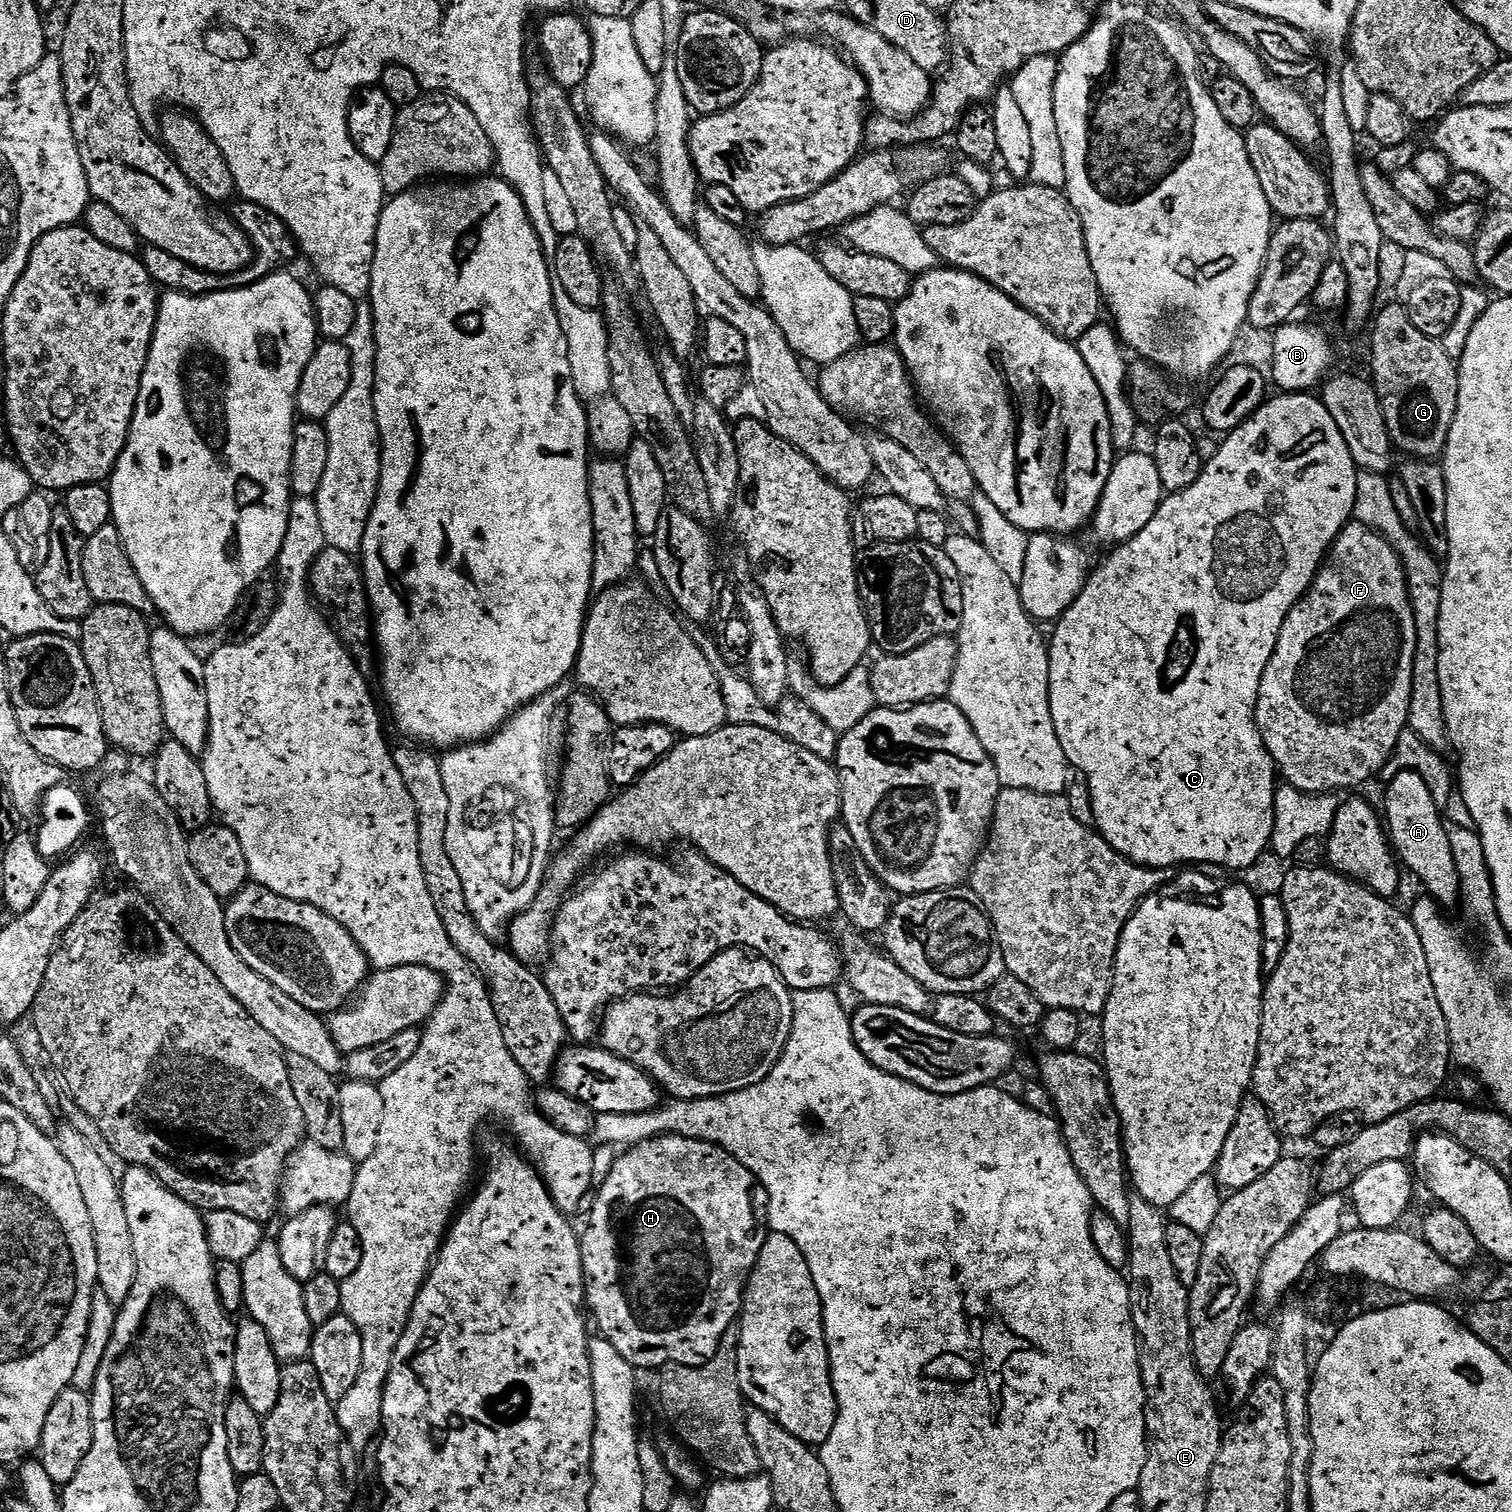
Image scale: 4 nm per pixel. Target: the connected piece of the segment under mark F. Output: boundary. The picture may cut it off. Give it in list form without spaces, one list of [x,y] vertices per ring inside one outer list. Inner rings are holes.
[[[1349,522],[1332,543],[1320,571],[1316,573],[1312,585],[1308,587],[1308,593],[1290,610],[1278,634],[1274,654],[1262,674],[1260,697],[1256,703],[1256,729],[1260,731],[1264,748],[1272,755],[1279,775],[1298,790],[1313,794],[1344,794],[1347,788],[1356,788],[1359,784],[1366,783],[1371,776],[1379,777],[1383,767],[1392,757],[1399,735],[1408,728],[1415,653],[1416,615],[1410,606],[1410,594],[1399,554],[1394,550],[1394,546],[1390,546],[1390,542],[1386,542],[1386,538],[1382,538],[1374,530],[1370,530],[1364,524]]]

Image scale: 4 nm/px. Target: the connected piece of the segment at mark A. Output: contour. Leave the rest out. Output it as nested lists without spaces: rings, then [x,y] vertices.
[[[1402,772],[1386,784],[1386,789],[1388,793],[1384,796],[1382,812],[1386,817],[1386,831],[1399,863],[1407,871],[1409,868],[1424,883],[1424,888],[1428,891],[1425,893],[1437,904],[1447,906],[1447,904],[1457,903],[1460,900],[1460,879],[1458,878],[1458,866],[1454,866],[1454,853],[1450,851],[1448,824],[1442,815],[1442,809],[1435,805],[1434,797],[1430,794],[1426,782],[1422,780],[1418,772]]]

